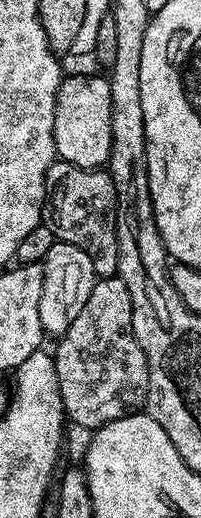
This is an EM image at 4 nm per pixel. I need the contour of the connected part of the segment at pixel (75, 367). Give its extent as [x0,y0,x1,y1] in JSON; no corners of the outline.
[54,275,148,375]

